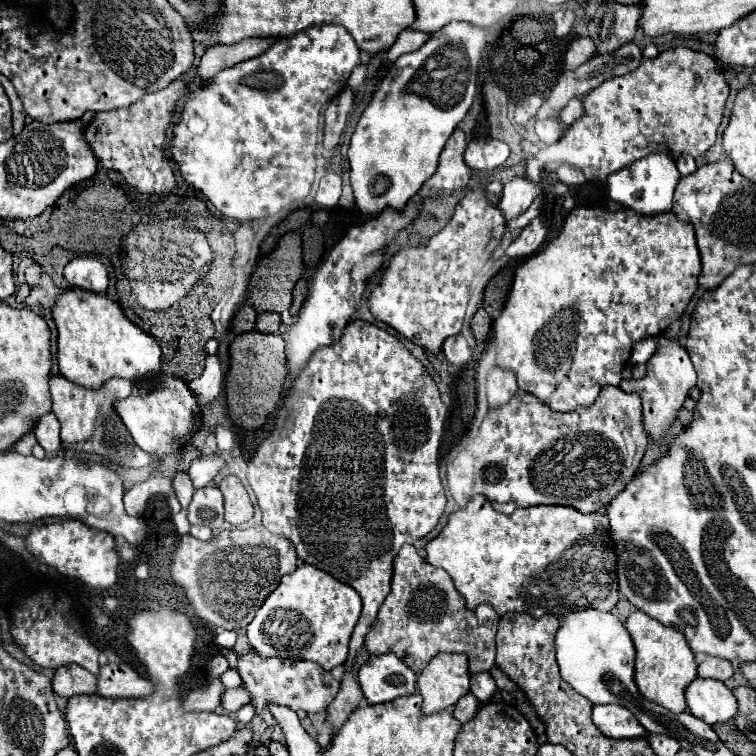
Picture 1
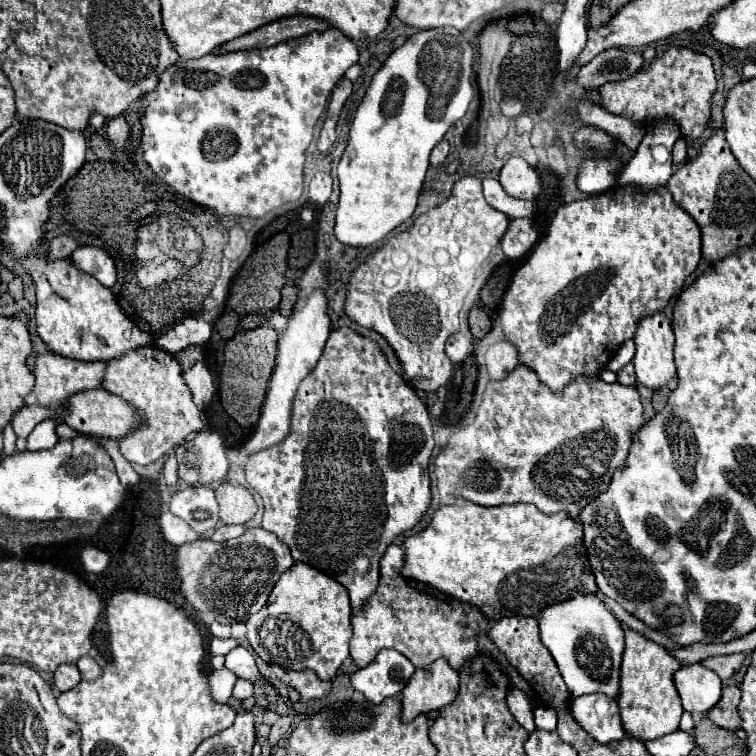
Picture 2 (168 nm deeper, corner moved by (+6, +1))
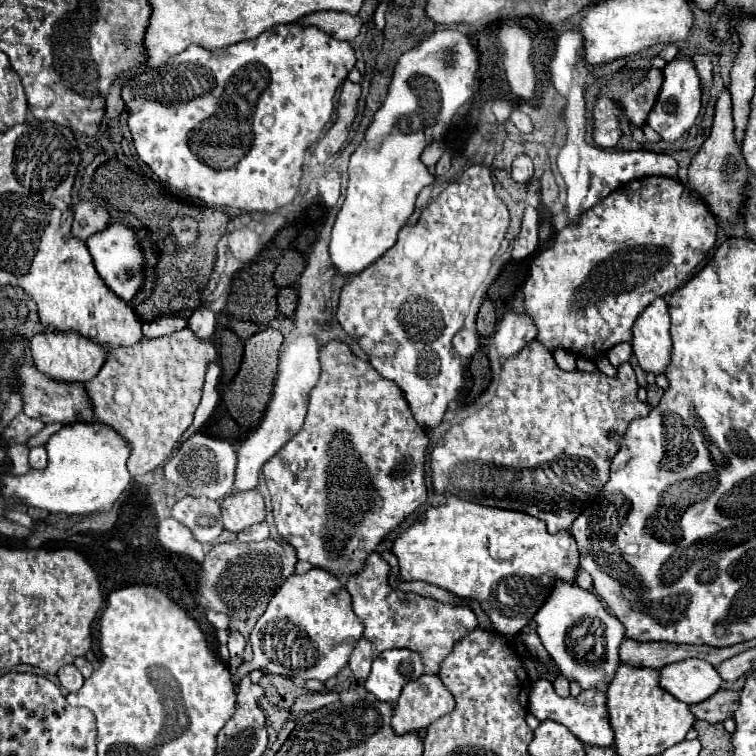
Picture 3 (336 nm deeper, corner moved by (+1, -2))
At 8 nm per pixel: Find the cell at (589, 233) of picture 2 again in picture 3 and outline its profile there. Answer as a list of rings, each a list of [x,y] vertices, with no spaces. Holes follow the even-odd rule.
[[[647,176],[647,178],[641,178],[641,180],[633,180],[633,182],[617,188],[613,194],[609,194],[601,202],[597,202],[597,206],[593,206],[587,212],[583,212],[577,224],[569,224],[561,232],[557,232],[555,244],[551,248],[539,252],[533,258],[529,280],[523,286],[523,306],[525,306],[525,312],[523,314],[533,320],[533,324],[537,326],[537,340],[541,344],[545,344],[553,354],[555,354],[555,350],[563,348],[563,350],[569,350],[575,356],[595,360],[599,356],[605,356],[615,344],[619,344],[619,342],[631,342],[631,338],[633,338],[631,328],[633,328],[635,320],[639,318],[639,314],[653,300],[663,298],[663,296],[671,294],[675,288],[685,286],[687,280],[691,278],[691,274],[695,272],[695,268],[699,266],[699,262],[713,248],[715,238],[717,238],[717,222],[715,222],[715,218],[705,208],[705,204],[695,194],[691,194],[679,180],[671,180],[671,178],[665,178],[665,176]]]

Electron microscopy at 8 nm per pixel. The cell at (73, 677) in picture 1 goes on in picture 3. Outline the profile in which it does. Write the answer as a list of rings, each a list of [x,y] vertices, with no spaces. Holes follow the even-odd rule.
[[[73,664],[63,666],[63,668],[57,672],[57,678],[59,678],[59,684],[61,684],[67,692],[77,692],[77,690],[83,686],[83,682],[85,682],[85,678],[81,676],[81,672],[79,672]]]

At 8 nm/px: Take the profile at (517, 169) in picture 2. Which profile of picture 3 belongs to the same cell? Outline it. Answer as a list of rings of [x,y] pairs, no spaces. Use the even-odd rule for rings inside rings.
[[[519,154],[511,164],[511,178],[519,184],[527,184],[533,178],[533,160],[525,154]]]

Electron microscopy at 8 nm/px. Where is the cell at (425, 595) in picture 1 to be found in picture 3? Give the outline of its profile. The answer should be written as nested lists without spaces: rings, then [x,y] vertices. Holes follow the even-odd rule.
[[[377,552],[367,558],[363,572],[347,582],[347,590],[353,596],[353,612],[365,626],[365,632],[349,660],[349,668],[357,680],[365,680],[371,672],[371,662],[389,648],[407,648],[421,654],[425,670],[437,674],[441,670],[441,662],[453,652],[455,644],[477,628],[477,618],[469,606],[441,604],[433,598],[391,588],[389,564]]]

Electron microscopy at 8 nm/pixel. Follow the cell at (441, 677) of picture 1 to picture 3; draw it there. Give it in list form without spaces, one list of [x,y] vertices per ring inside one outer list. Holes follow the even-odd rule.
[[[423,674],[421,678],[405,684],[397,700],[391,726],[397,734],[421,730],[437,718],[449,714],[453,708],[455,698],[443,680],[437,674]]]

